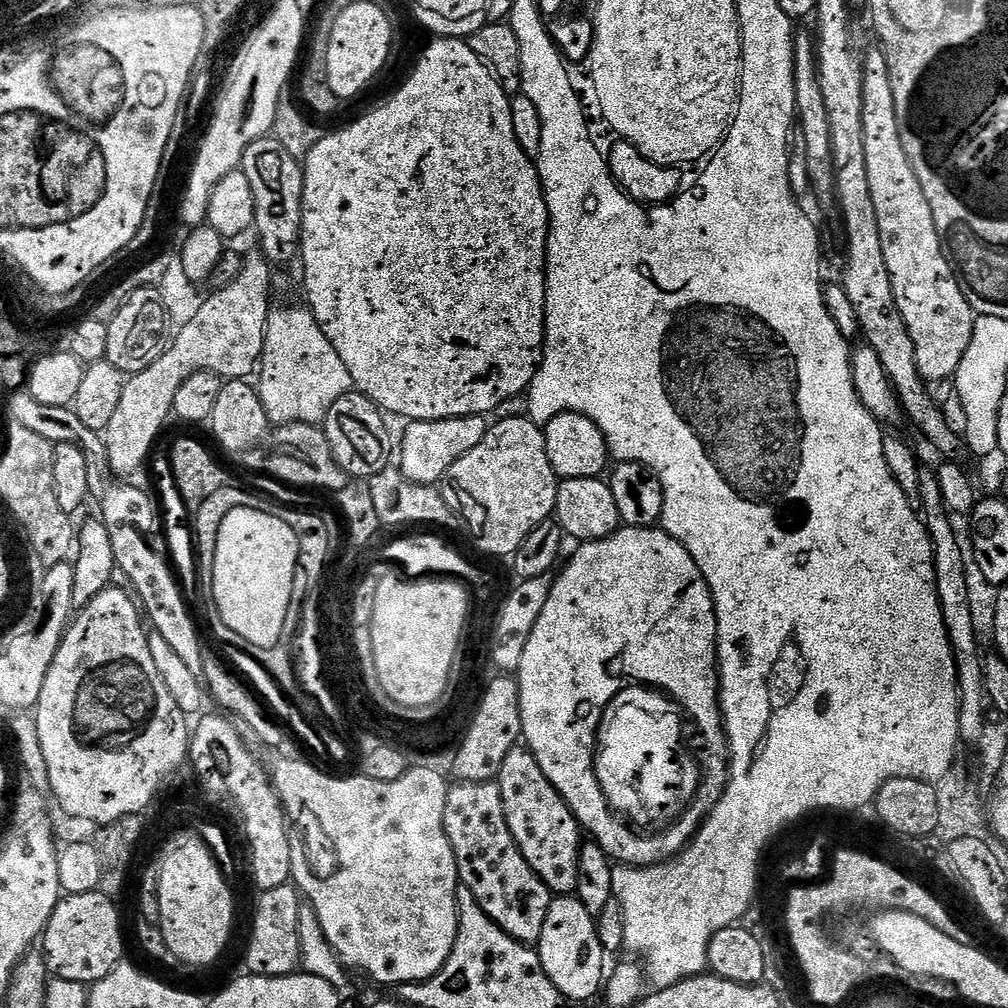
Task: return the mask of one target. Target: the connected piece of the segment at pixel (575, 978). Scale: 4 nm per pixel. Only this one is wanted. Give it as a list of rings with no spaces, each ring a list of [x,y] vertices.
[[[575,895],[556,896],[553,899],[542,926],[538,951],[546,978],[554,982],[565,1001],[592,1000],[601,995],[606,983],[606,953],[602,942],[598,942],[596,917],[590,914],[590,910],[586,910],[586,906],[582,906]]]

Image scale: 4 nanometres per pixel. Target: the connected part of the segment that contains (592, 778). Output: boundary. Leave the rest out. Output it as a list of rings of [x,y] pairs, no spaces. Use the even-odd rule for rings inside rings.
[[[622,526],[614,534],[610,534],[601,540],[590,540],[579,545],[580,548],[568,560],[568,565],[564,569],[559,569],[560,577],[555,577],[552,589],[556,591],[556,612],[548,612],[548,620],[544,620],[544,632],[548,632],[548,652],[528,652],[528,656],[522,656],[520,670],[518,673],[518,683],[520,686],[520,717],[522,718],[522,740],[532,753],[538,758],[538,766],[542,766],[542,774],[550,778],[550,782],[558,790],[558,794],[570,806],[570,810],[576,816],[581,829],[588,832],[591,839],[613,861],[621,864],[633,866],[647,866],[658,864],[679,856],[689,842],[696,837],[696,831],[704,820],[712,812],[712,807],[719,802],[724,794],[724,788],[728,784],[728,774],[730,771],[730,753],[728,751],[728,735],[724,732],[724,716],[720,713],[720,674],[718,671],[718,661],[716,659],[716,611],[712,601],[712,592],[708,588],[706,578],[702,570],[690,558],[686,546],[682,546],[671,534],[665,532],[663,527],[653,526],[651,528],[630,528]],[[629,685],[647,686],[655,688],[667,694],[682,709],[683,715],[688,716],[696,723],[698,731],[704,735],[704,764],[702,760],[702,775],[700,777],[700,787],[696,789],[694,805],[696,812],[685,811],[679,818],[671,821],[657,836],[639,836],[636,832],[631,832],[625,821],[614,811],[609,804],[606,794],[596,777],[596,732],[600,729],[602,714],[606,706],[618,695],[621,690]]]

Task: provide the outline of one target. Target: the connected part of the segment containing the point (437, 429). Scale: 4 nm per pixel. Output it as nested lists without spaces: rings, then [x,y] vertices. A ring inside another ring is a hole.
[[[456,416],[453,420],[413,420],[408,425],[405,438],[398,451],[398,467],[410,482],[439,485],[443,481],[446,470],[458,458],[470,454],[478,442],[487,434],[489,421],[484,416]]]

